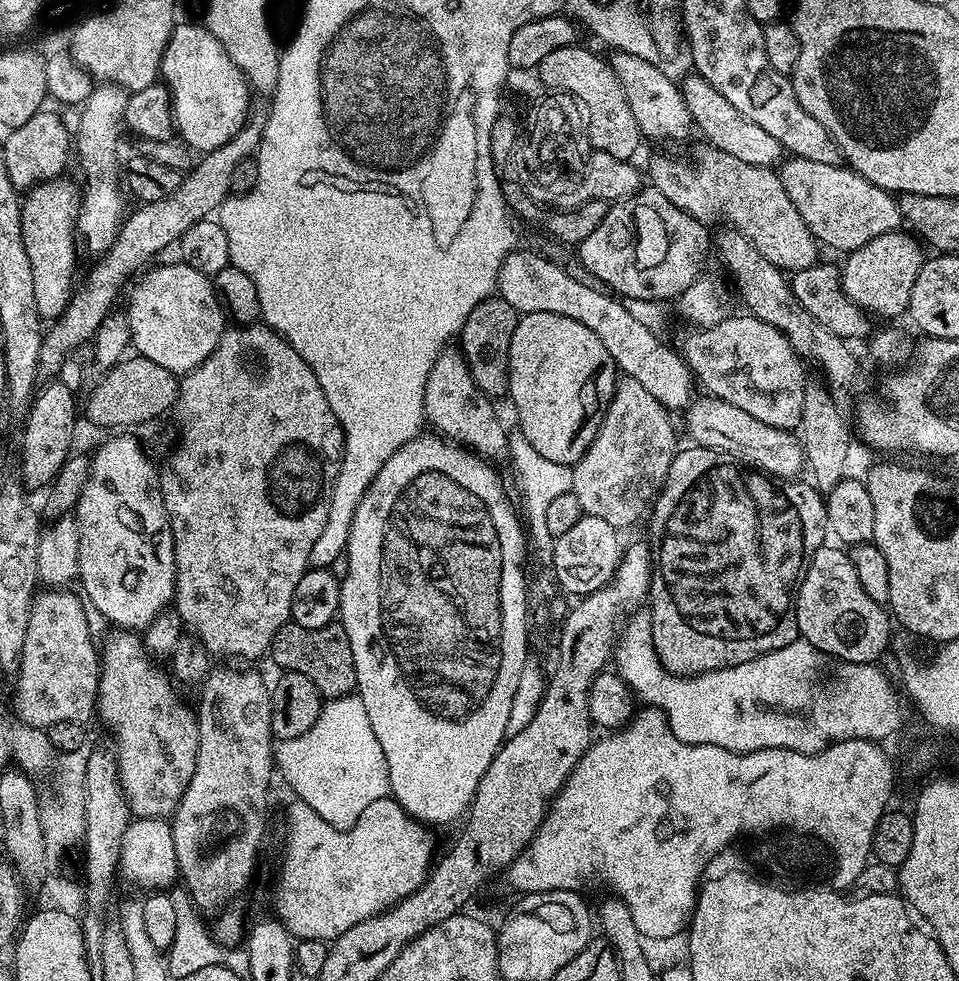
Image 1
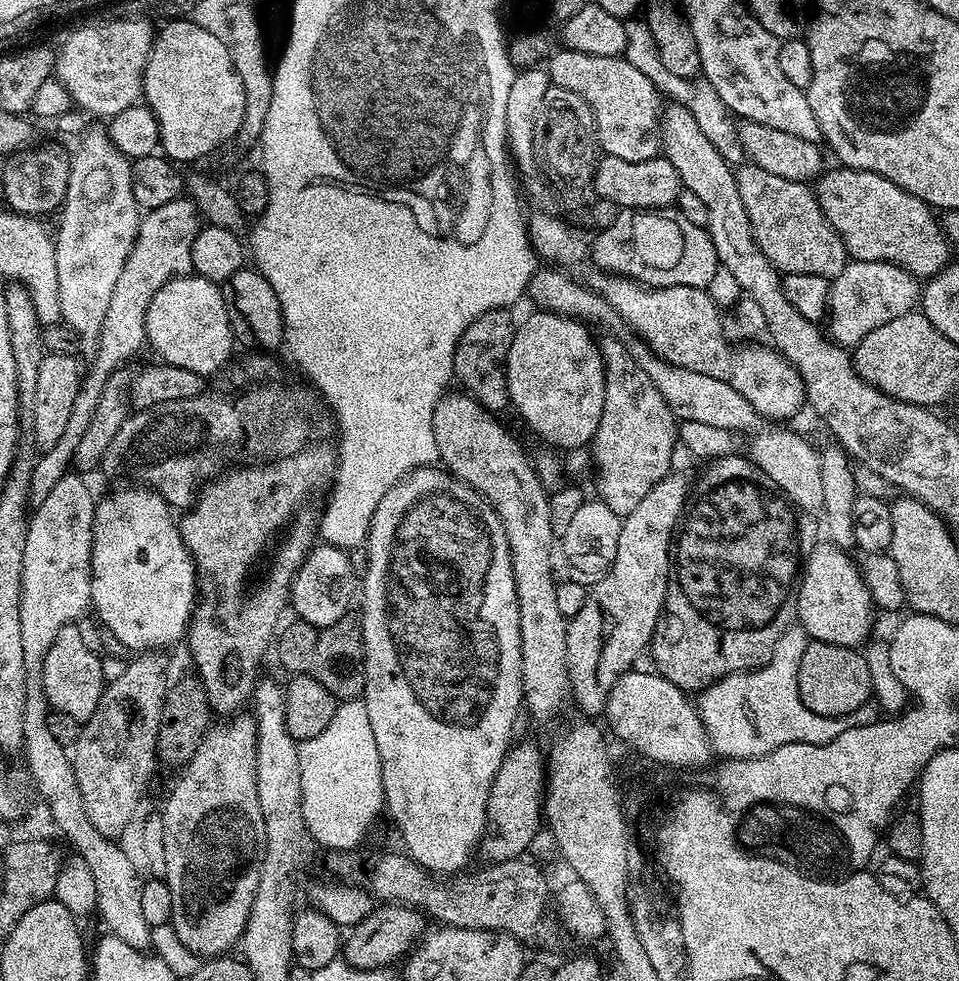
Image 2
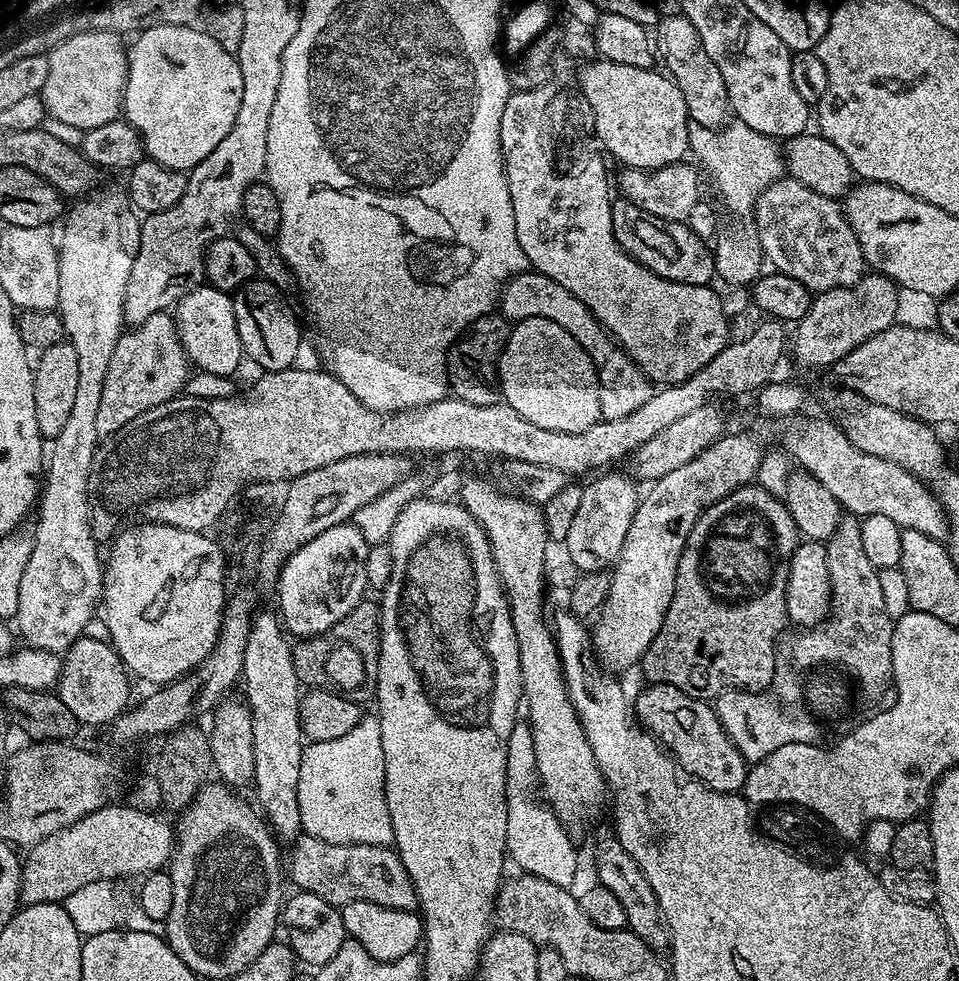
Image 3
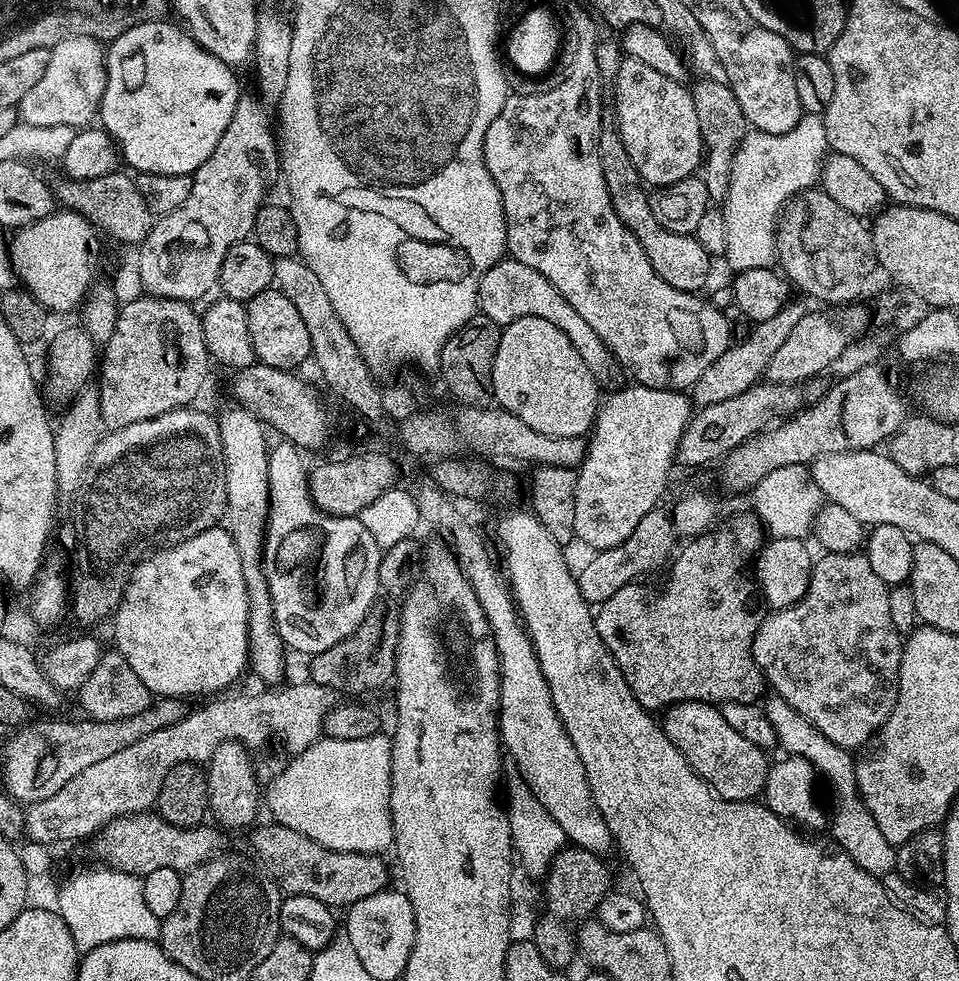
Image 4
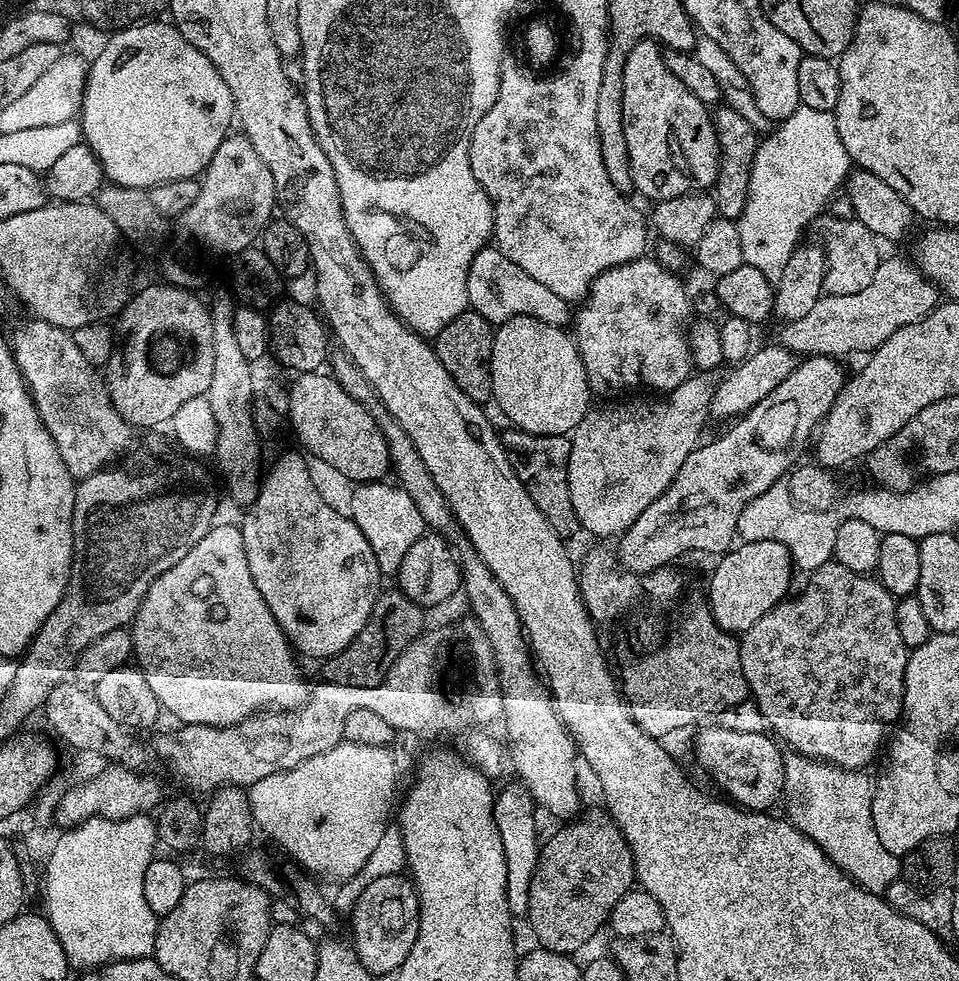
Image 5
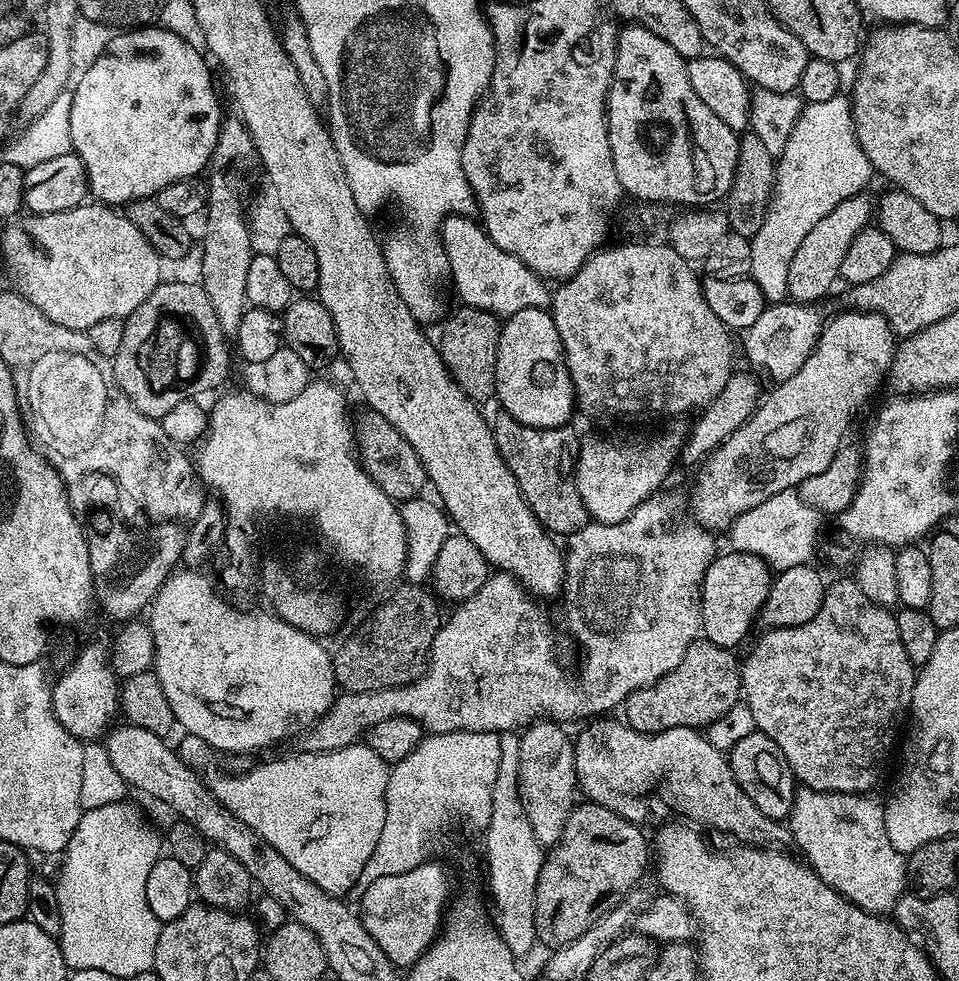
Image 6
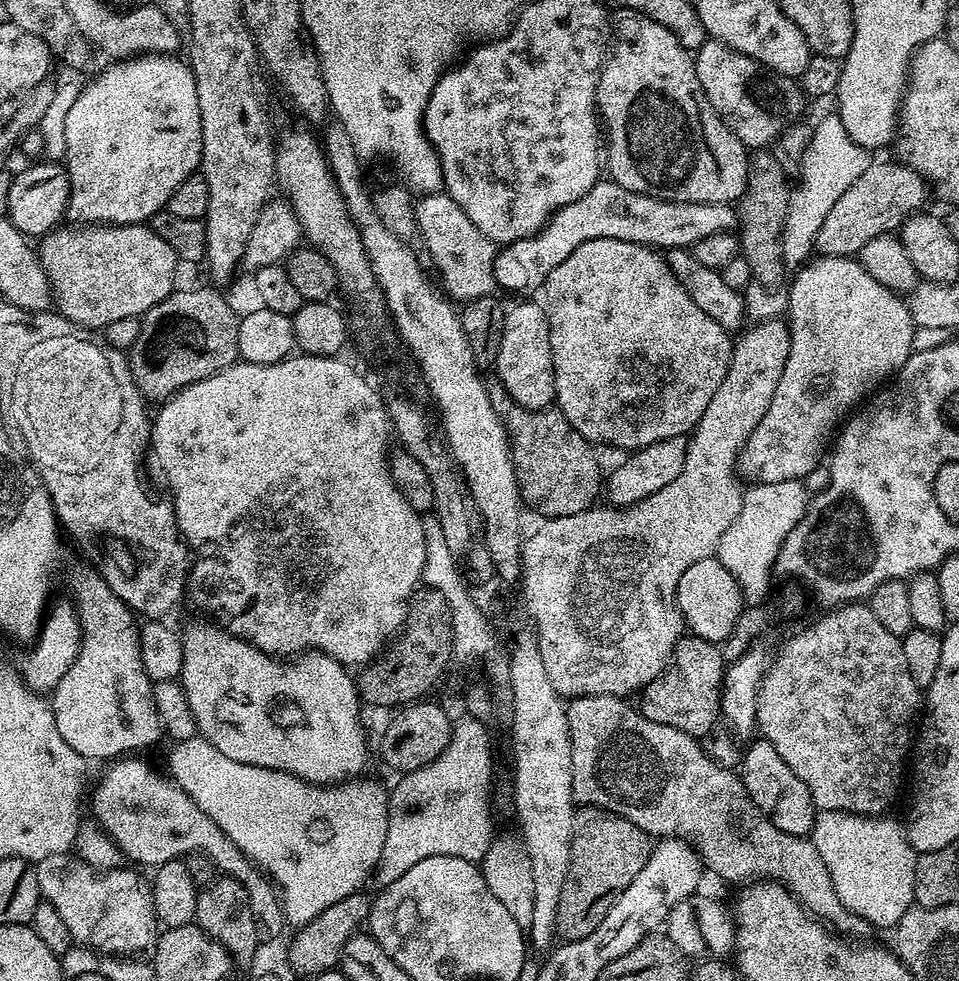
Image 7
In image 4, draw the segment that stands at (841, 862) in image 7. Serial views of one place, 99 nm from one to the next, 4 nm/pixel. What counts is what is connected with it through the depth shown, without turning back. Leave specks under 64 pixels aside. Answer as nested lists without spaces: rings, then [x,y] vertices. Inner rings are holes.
[[[768,694],[763,697],[762,707],[770,726],[776,735],[776,743],[789,756],[801,756],[812,763],[812,767],[828,783],[832,791],[832,812],[830,808],[830,824],[832,820],[832,836],[836,839],[835,847],[844,852],[862,870],[871,876],[882,878],[896,866],[896,848],[886,842],[886,834],[878,830],[876,816],[864,805],[864,797],[860,795],[860,787],[856,785],[856,766],[851,751],[826,738],[809,722],[790,706],[781,696]]]

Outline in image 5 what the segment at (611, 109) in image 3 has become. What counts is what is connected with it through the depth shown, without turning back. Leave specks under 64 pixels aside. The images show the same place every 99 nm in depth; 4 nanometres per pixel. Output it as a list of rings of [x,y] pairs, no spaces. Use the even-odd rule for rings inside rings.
[[[639,40],[630,50],[624,67],[620,105],[622,122],[626,130],[626,150],[630,154],[632,186],[641,192],[649,202],[678,198],[682,194],[702,192],[711,189],[720,173],[720,147],[712,125],[709,105],[698,102],[678,78],[666,66],[665,53],[655,40]]]

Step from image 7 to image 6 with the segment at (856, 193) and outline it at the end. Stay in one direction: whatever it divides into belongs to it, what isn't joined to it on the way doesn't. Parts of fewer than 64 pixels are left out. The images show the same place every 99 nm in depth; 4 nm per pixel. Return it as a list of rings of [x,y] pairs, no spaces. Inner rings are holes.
[[[861,194],[846,198],[846,202],[838,202],[826,218],[821,218],[802,238],[802,246],[794,253],[794,259],[790,262],[790,274],[786,278],[788,295],[793,301],[805,306],[815,305],[815,300],[820,300],[832,287],[836,280],[841,279],[840,267],[842,258],[846,258],[846,250],[850,250],[850,242],[863,228],[869,227],[874,220],[874,204],[867,200],[867,195]]]

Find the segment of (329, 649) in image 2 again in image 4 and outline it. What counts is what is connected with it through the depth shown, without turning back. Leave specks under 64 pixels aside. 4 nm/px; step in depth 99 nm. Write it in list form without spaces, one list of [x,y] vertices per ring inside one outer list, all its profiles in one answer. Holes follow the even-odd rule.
[[[377,602],[373,604],[368,616],[360,623],[353,636],[347,636],[338,646],[330,650],[322,650],[322,654],[311,657],[311,683],[321,684],[331,688],[337,694],[349,692],[349,697],[356,698],[359,692],[372,692],[384,683],[389,683],[394,672],[396,659],[396,642],[398,639],[398,625],[400,609],[395,603]]]

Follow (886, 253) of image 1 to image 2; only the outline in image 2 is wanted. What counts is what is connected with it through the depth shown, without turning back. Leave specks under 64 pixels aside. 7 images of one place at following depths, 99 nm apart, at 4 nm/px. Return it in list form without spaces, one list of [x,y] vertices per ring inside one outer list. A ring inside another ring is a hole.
[[[849,259],[846,267],[830,280],[826,332],[841,346],[855,346],[862,342],[866,334],[913,311],[917,304],[917,277],[904,268],[891,264],[889,260]]]

